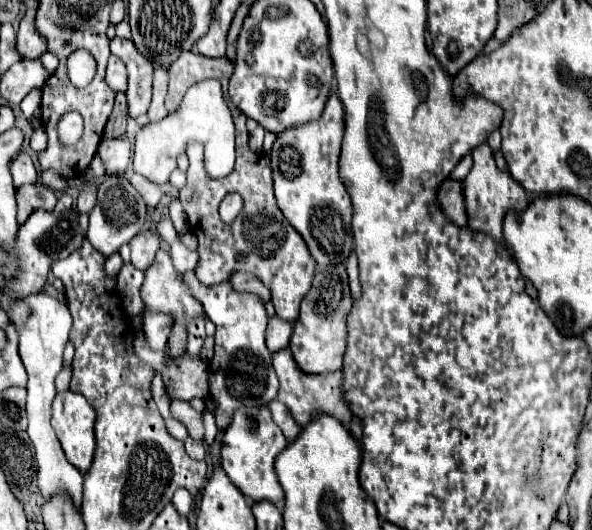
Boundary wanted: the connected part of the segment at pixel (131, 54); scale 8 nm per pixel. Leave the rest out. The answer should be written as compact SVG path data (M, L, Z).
M115 37L111 41L111 53L119 57L127 67L127 105L129 105L129 117L137 117L147 113L151 103L151 75L153 65L145 61L145 57L137 51L133 41Z

